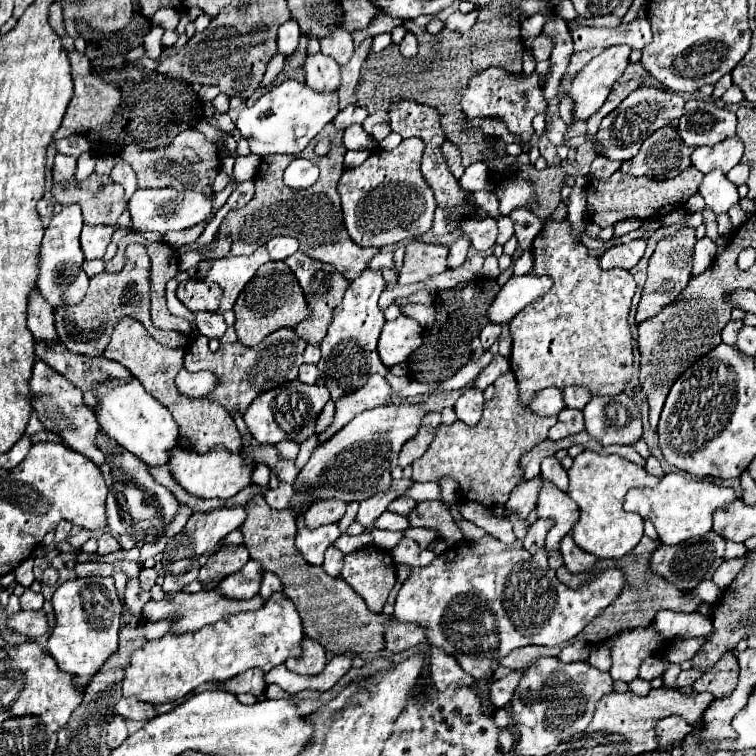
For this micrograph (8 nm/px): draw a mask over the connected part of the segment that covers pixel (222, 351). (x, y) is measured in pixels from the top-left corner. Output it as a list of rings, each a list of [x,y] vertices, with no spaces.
[[[281,328],[269,334],[255,348],[247,348],[235,342],[235,344],[223,344],[217,352],[209,352],[209,340],[203,336],[197,336],[187,348],[185,368],[189,372],[211,370],[213,374],[217,374],[219,384],[207,398],[219,400],[229,412],[237,410],[243,414],[243,410],[247,410],[247,406],[253,402],[257,394],[275,386],[283,386],[283,382],[291,382],[297,378],[299,366],[303,364],[305,348],[307,348],[307,342],[299,338],[293,328]]]

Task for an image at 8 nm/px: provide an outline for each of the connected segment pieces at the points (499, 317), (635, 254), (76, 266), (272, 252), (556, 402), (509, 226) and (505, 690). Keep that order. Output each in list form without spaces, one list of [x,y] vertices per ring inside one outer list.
[[[511,276],[507,284],[499,290],[491,306],[487,308],[487,318],[495,324],[503,324],[513,320],[527,304],[541,298],[551,288],[551,280],[547,276]]]
[[[633,240],[629,244],[621,244],[621,246],[613,246],[609,248],[603,256],[601,256],[601,266],[603,268],[613,268],[613,266],[621,266],[631,270],[633,266],[637,266],[637,262],[643,258],[647,248],[645,240]]]
[[[65,206],[59,214],[53,216],[51,224],[45,228],[45,238],[41,244],[41,274],[39,274],[39,292],[51,304],[51,308],[59,308],[63,304],[75,306],[85,298],[89,276],[83,272],[81,264],[85,262],[83,250],[79,246],[79,234],[83,228],[83,218],[79,206]]]
[[[275,236],[267,242],[267,250],[271,260],[285,260],[299,250],[299,242],[291,236]]]
[[[557,388],[541,390],[541,392],[535,396],[535,402],[531,402],[529,408],[531,408],[535,414],[541,414],[541,416],[557,416],[557,414],[565,408],[563,392],[557,390]]]
[[[501,216],[497,222],[499,222],[499,236],[497,236],[497,244],[501,244],[501,246],[503,246],[503,244],[513,236],[513,222],[511,222],[511,218],[509,218],[509,216],[505,216],[505,218]]]
[[[511,672],[509,676],[505,676],[501,680],[495,680],[491,684],[491,700],[493,700],[493,704],[497,708],[503,708],[503,706],[507,706],[511,702],[513,692],[519,686],[521,676],[523,676],[523,672]]]

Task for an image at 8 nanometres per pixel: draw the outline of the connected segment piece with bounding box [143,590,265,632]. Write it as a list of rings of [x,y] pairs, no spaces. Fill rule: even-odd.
[[[201,590],[199,594],[175,592],[175,594],[169,594],[167,600],[149,602],[143,608],[143,618],[147,618],[149,622],[155,622],[155,620],[163,620],[167,616],[173,616],[173,632],[195,632],[201,626],[219,622],[225,616],[239,614],[239,612],[245,612],[245,610],[259,610],[263,604],[265,604],[265,598],[261,598],[259,594],[249,598],[249,600],[233,600],[233,598],[227,598],[227,596],[223,596],[215,590]]]

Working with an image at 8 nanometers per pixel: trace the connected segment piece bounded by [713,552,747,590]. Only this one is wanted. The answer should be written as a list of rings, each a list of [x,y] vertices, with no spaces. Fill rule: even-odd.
[[[747,552],[741,556],[741,558],[731,558],[731,560],[725,560],[721,566],[719,566],[719,570],[715,572],[715,576],[713,576],[713,582],[717,582],[717,586],[721,588],[721,590],[725,590],[727,586],[729,586],[729,582],[739,574],[739,570],[745,566],[745,558],[747,556]]]

